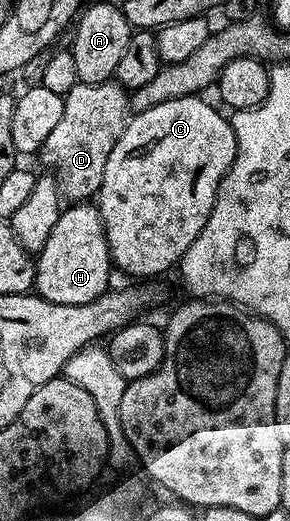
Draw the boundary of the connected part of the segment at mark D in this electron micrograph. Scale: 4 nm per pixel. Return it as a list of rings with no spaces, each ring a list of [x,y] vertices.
[[[118,81],[99,84],[79,82],[65,95],[61,121],[49,132],[41,151],[41,159],[52,166],[59,193],[68,203],[78,204],[94,199],[105,176],[105,160],[113,152],[113,144],[129,121],[129,94]]]

